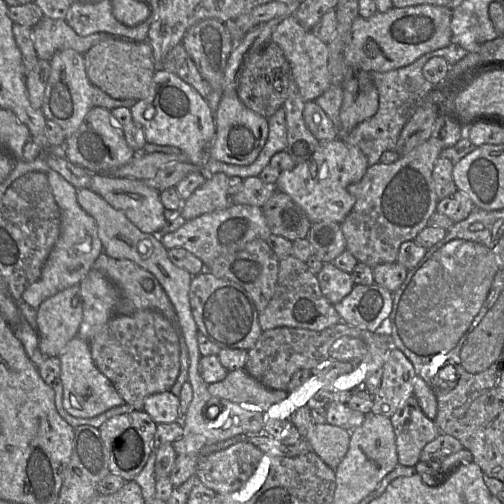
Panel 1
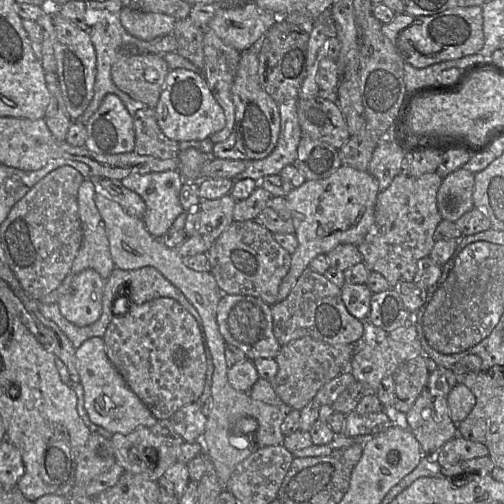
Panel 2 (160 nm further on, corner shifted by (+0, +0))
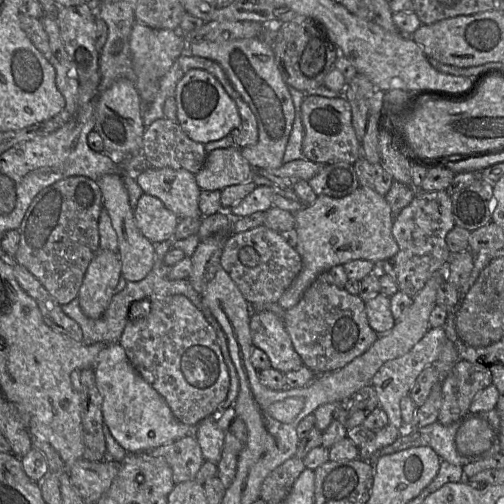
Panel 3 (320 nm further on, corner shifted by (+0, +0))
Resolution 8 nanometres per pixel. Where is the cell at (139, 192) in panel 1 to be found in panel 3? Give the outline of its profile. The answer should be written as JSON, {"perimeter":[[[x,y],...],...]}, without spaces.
{"perimeter":[[[152,167],[137,174],[135,180],[144,193],[161,200],[165,207],[172,211],[179,220],[188,217],[197,218],[202,216],[199,209],[201,189],[196,182],[195,174],[184,169]]]}

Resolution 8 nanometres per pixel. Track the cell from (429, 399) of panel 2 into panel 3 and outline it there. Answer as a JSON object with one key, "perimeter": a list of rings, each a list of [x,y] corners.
{"perimeter":[[[460,360],[440,381],[442,402],[437,422],[449,425],[464,418],[476,394],[490,385],[491,372],[484,365]]]}

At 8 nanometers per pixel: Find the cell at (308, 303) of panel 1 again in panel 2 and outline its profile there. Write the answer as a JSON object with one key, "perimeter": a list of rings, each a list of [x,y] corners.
{"perimeter":[[[309,267],[296,280],[288,296],[270,306],[273,332],[281,346],[302,337],[311,337],[331,345],[357,345],[363,337],[363,321],[347,310],[342,300],[341,289]]]}

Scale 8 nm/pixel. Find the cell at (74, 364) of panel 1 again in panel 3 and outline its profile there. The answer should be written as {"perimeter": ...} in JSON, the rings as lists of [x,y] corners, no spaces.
{"perimeter":[[[108,343],[99,352],[94,368],[102,397],[103,421],[128,454],[144,453],[186,436],[194,436],[195,426],[180,422],[165,399],[135,370],[119,343]]]}

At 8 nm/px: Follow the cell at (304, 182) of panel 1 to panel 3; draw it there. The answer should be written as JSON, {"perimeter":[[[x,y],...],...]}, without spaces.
{"perimeter":[[[365,186],[342,198],[318,195],[314,203],[293,215],[298,233],[295,248],[302,259],[302,269],[278,300],[285,310],[294,307],[315,279],[331,267],[358,259],[376,264],[399,250],[392,234],[394,217],[385,197]]]}

